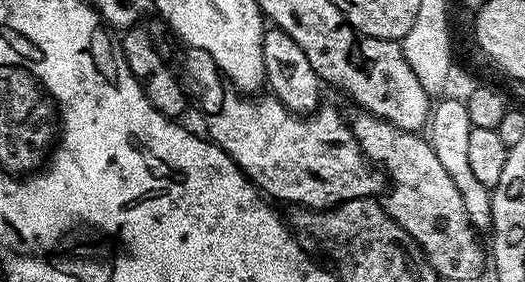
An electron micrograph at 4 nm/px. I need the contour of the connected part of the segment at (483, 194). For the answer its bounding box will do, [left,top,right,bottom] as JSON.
[427,95,493,231]

